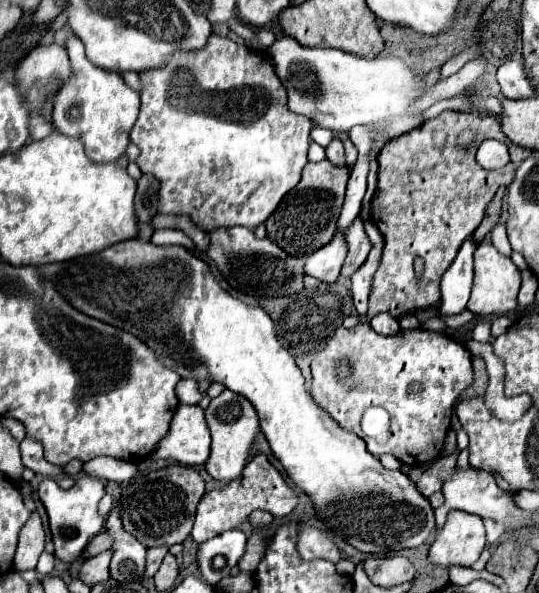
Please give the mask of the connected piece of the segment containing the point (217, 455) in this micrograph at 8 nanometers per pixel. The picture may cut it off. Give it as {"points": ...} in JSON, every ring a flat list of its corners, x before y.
{"points":[[224,389,218,397,214,397,210,401,210,405,204,409,204,413,206,413,206,423,208,423,208,429,212,435,210,457,206,459,204,467,216,481,228,483,228,481,240,477,244,465,248,463,250,445,260,431,256,409,250,405,248,399,242,399,242,395,230,391,230,389]]}

